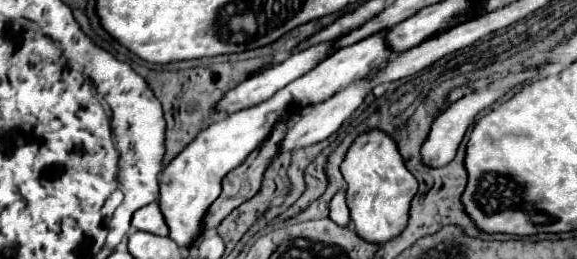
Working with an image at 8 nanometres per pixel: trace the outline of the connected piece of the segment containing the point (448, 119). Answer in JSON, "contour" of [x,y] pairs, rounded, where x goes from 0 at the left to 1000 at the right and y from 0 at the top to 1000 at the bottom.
{"contour":[[[913,259],[913,274],[899,274],[899,282],[893,282],[893,290],[879,290],[875,305],[858,305],[858,313],[851,313],[847,328],[837,328],[837,336],[830,336],[830,344],[809,359],[809,375],[789,390],[764,452],[757,452],[757,459],[750,467],[750,483],[747,483],[747,498],[744,498],[744,521],[740,521],[740,537],[733,544],[733,560],[730,560],[730,629],[733,629],[737,645],[754,645],[754,653],[757,653],[757,645],[771,645],[771,637],[789,606],[792,568],[795,568],[795,552],[799,552],[799,537],[802,537],[809,490],[816,483],[820,452],[823,452],[834,421],[841,421],[841,413],[847,413],[854,390],[861,390],[879,344],[886,344],[886,336],[893,336],[893,328],[913,313],[913,305],[924,297],[924,290],[931,290],[931,266],[917,266],[917,259]]]}

